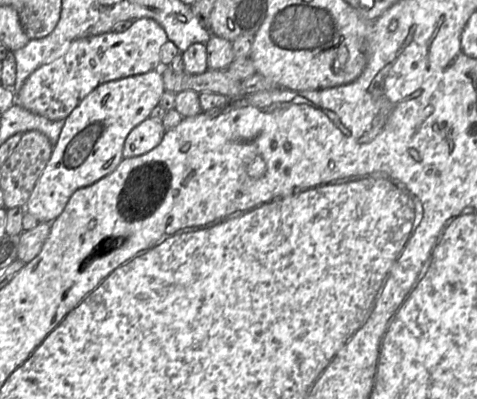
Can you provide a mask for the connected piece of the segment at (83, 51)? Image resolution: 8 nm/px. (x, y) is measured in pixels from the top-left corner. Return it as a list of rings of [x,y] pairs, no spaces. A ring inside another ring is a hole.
[[[151,18],[134,20],[132,26],[122,33],[109,31],[75,40],[61,57],[40,66],[30,74],[18,91],[15,103],[49,120],[65,120],[80,102],[100,84],[160,69],[160,50],[167,41],[168,37],[164,28]]]

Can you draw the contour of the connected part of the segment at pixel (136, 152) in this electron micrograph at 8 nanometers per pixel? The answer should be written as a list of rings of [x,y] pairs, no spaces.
[[[147,118],[128,134],[124,147],[123,158],[143,155],[155,148],[162,141],[167,130],[161,120]]]

